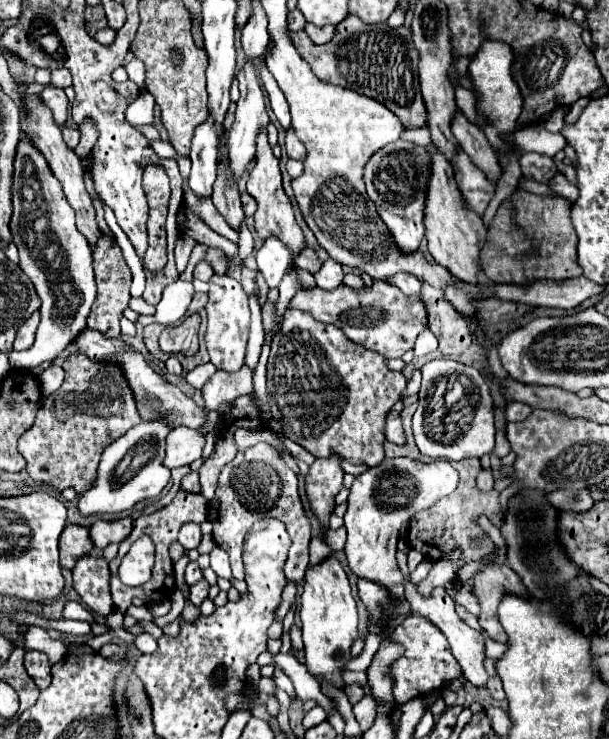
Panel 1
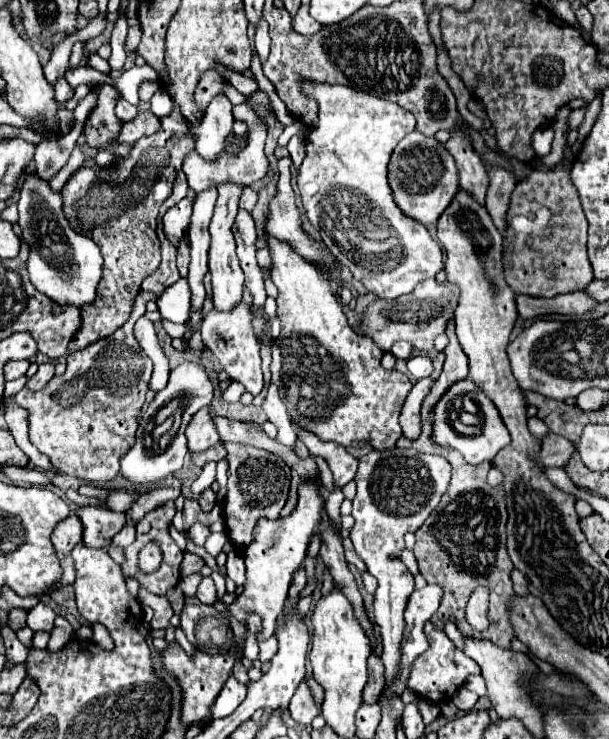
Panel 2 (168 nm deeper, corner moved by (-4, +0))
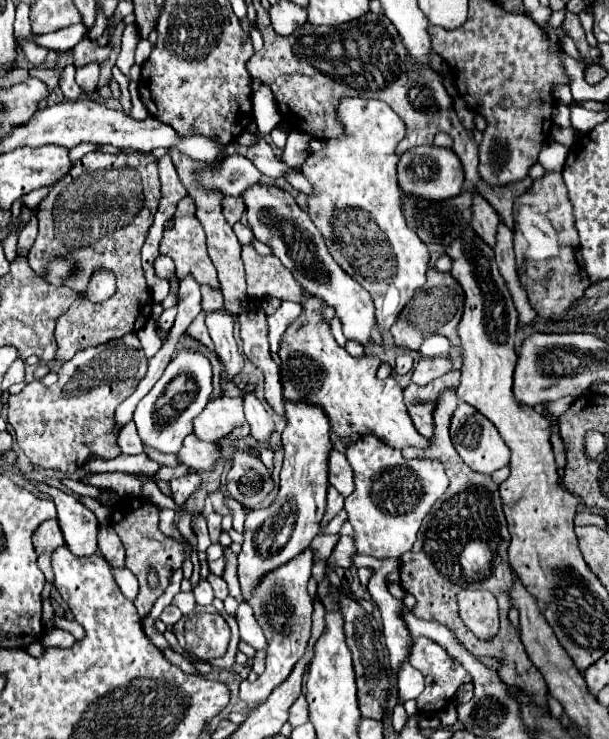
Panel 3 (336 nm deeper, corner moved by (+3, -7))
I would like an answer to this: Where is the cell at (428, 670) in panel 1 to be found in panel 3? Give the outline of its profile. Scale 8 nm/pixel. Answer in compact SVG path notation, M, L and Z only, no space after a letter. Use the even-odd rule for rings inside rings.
M425 636L415 638L409 664L413 668L417 668L425 676L425 690L415 700L421 714L435 714L435 712L439 712L441 708L445 708L451 702L453 694L457 692L457 688L461 684L469 684L471 682L469 672L461 664L455 664L455 660L451 660L451 656L447 656L445 648L439 648L439 644L435 644L433 640L427 640Z

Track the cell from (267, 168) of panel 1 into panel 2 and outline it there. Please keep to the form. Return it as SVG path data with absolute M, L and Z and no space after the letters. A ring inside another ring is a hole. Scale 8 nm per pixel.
M268 237L268 247L272 249L272 281L274 285L278 287L278 317L280 317L280 323L282 323L282 333L280 337L272 343L272 365L270 365L270 371L272 371L272 383L278 385L278 391L280 391L280 397L282 401L288 405L288 413L292 417L294 423L298 423L300 427L316 433L322 441L334 441L334 443L340 443L344 447L362 447L366 443L370 443L374 449L378 451L384 451L384 449L392 449L396 447L396 441L402 437L402 427L398 425L398 417L400 417L400 411L402 411L402 405L406 401L406 395L410 393L412 389L412 383L410 379L404 375L404 373L398 373L398 371L386 371L382 365L380 365L380 359L382 359L382 349L370 339L370 337L362 337L358 335L350 325L348 325L348 319L340 307L340 303L336 301L334 293L332 293L332 285L326 285L326 281L322 281L322 273L318 273L318 269L314 269L314 265L310 265L308 261L302 261L302 257L298 257L298 253L294 253L290 249L290 245L284 245L282 241L274 241Z

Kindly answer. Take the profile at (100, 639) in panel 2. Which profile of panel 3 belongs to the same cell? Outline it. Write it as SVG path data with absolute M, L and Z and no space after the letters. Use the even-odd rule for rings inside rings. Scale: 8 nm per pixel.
M55 618L55 624L57 624L57 628L61 628L61 630L67 630L67 632L71 632L77 640L81 640L83 638L83 628L75 622L75 620L65 620L65 618Z

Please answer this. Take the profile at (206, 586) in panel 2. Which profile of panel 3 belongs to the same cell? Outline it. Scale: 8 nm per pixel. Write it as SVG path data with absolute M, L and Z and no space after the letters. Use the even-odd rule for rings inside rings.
M201 580L195 588L193 588L193 594L195 594L195 600L197 600L197 604L199 606L211 606L211 602L213 602L213 590L211 590L211 586L209 586L209 582L207 580Z

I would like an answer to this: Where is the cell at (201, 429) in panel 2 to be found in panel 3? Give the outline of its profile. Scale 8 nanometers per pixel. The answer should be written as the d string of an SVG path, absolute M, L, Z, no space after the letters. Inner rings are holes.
M243 398L211 400L199 418L193 420L193 434L203 442L219 442L235 426L245 422Z

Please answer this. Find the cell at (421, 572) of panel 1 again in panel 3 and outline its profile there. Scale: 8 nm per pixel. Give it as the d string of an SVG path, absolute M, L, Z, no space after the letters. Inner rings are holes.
M375 436L357 440L347 448L345 456L355 474L355 490L345 498L345 510L355 530L357 554L379 560L405 554L411 550L423 518L447 490L449 480L443 464L423 458L407 460L399 450L379 442Z

